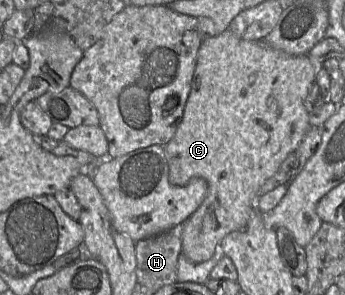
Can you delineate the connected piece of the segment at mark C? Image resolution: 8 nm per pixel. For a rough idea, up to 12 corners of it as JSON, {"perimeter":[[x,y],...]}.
{"perimeter":[[228,28],[202,41],[169,182],[196,264],[247,226],[311,128],[318,67]]}

